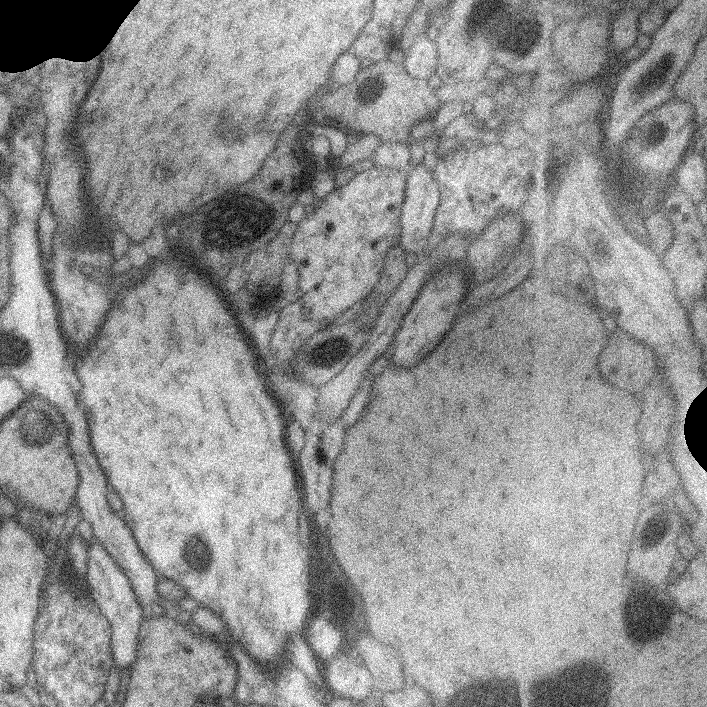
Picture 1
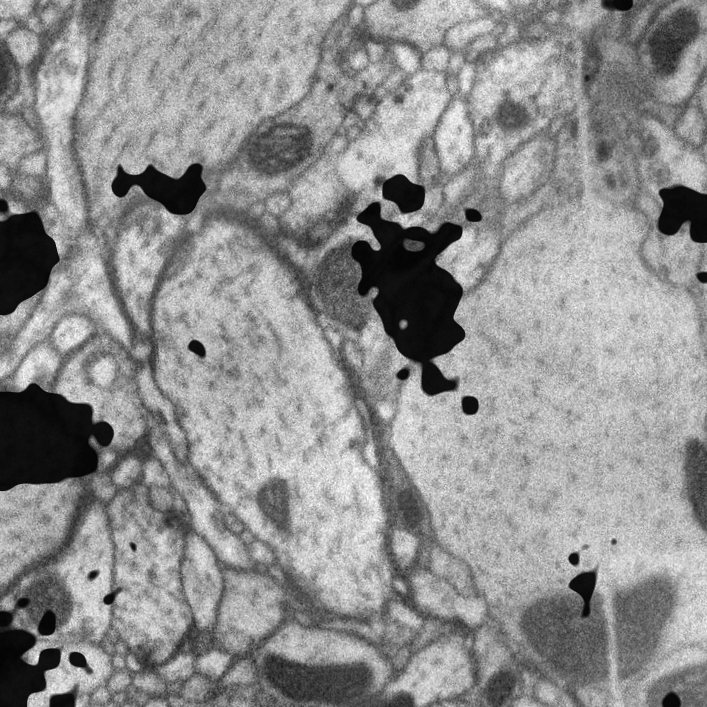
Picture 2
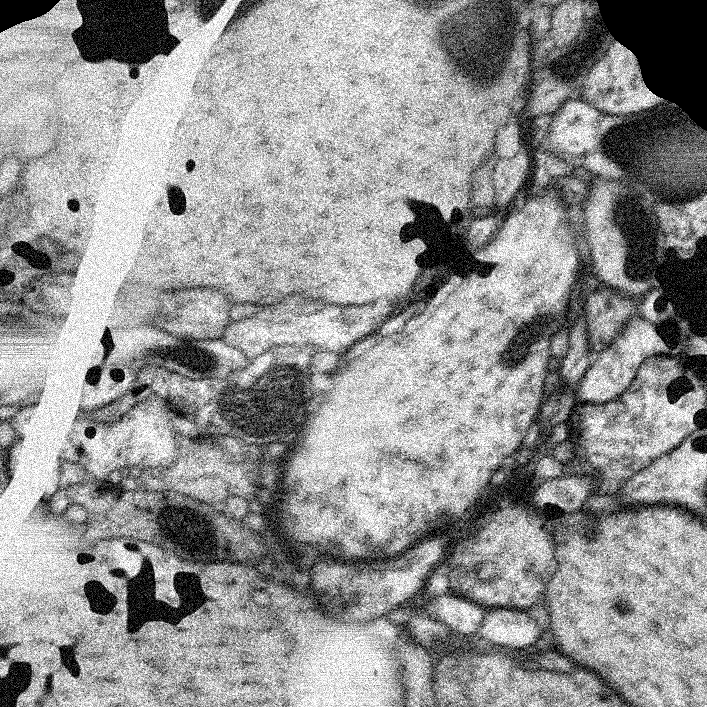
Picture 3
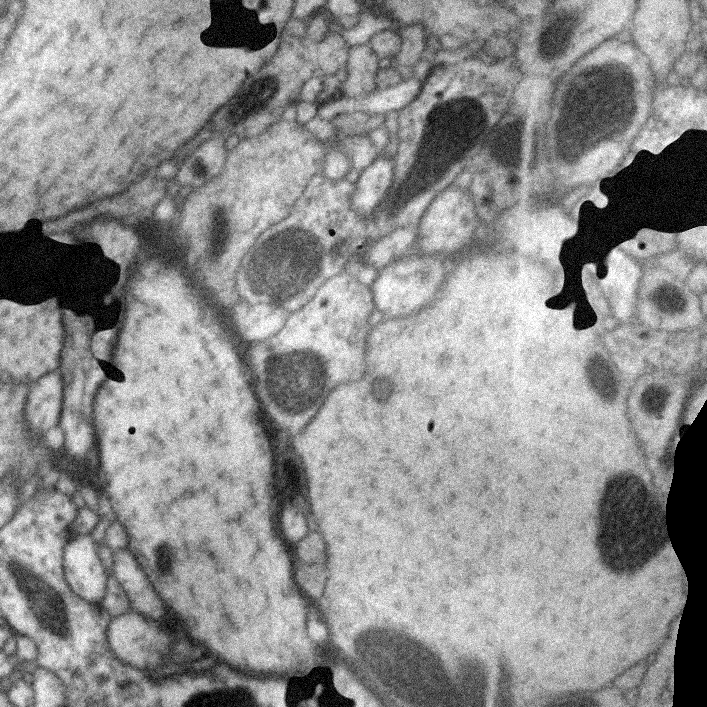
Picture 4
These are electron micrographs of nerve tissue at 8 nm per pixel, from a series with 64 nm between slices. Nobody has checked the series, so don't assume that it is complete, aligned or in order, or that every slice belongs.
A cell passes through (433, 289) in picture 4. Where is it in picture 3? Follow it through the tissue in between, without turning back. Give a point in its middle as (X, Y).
(199, 312)

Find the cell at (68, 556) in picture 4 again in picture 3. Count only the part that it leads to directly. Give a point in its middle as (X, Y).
(611, 371)

